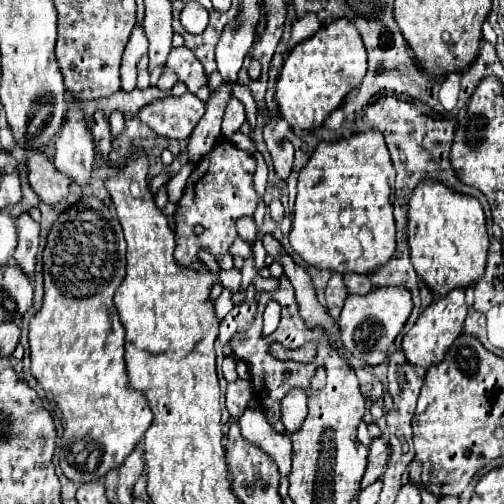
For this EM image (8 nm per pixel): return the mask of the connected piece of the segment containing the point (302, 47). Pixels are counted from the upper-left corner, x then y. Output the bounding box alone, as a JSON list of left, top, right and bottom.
[275,18,367,130]

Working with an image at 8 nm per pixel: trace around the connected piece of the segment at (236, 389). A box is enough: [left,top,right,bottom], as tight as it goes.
[225,378,253,418]

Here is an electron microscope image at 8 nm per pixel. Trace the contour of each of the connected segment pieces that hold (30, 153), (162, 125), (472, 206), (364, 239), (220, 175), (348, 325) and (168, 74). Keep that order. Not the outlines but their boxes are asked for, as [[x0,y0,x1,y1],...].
[[25,148,71,204],[139,92,205,140],[407,182,489,296],[289,130,395,274],[175,140,259,268],[339,288,413,364],[156,69,178,92]]

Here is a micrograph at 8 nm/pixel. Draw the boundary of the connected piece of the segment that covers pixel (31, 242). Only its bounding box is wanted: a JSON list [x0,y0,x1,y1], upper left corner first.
[15,214,39,276]

